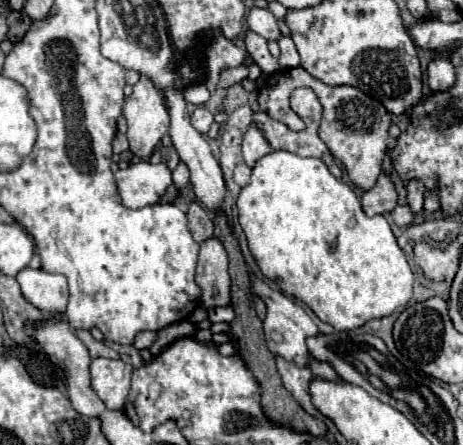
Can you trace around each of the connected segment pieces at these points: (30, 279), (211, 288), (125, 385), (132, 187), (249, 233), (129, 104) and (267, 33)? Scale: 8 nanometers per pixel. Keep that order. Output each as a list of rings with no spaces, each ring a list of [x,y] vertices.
[[[26,267],[16,275],[22,295],[44,313],[62,313],[68,303],[66,277]]]
[[[208,239],[200,245],[196,283],[202,289],[204,307],[226,307],[230,303],[228,257],[218,239]]]
[[[92,359],[90,385],[108,409],[122,409],[130,389],[132,367],[114,359]]]
[[[148,161],[118,169],[114,177],[120,203],[128,209],[140,209],[158,203],[158,199],[172,183],[172,173],[164,163],[152,165]]]
[[[272,151],[272,153],[264,155],[252,167],[250,183],[246,187],[242,187],[242,191],[238,195],[238,213],[240,213],[240,225],[242,225],[242,229],[246,233],[246,239],[248,239],[248,247],[252,251],[252,255],[254,255],[260,271],[264,273],[264,277],[268,277],[270,281],[274,281],[280,287],[282,293],[294,295],[296,299],[300,299],[302,303],[306,303],[314,311],[314,315],[318,315],[320,321],[330,323],[334,329],[340,329],[340,331],[358,329],[366,321],[370,321],[374,317],[386,317],[386,315],[390,315],[396,307],[406,305],[410,301],[410,297],[412,297],[414,275],[412,275],[412,269],[410,269],[410,265],[406,261],[406,255],[402,253],[402,249],[396,243],[398,237],[394,237],[387,219],[383,215],[368,217],[362,211],[362,205],[360,205],[360,199],[356,197],[356,193],[344,181],[338,181],[328,171],[328,167],[324,165],[324,161],[320,161],[320,159],[304,159],[304,157],[294,155],[290,151]]]
[[[140,77],[140,81],[134,85],[132,95],[126,97],[124,117],[128,121],[126,135],[130,141],[130,151],[140,159],[148,159],[154,153],[154,149],[160,145],[160,139],[168,133],[168,127],[170,127],[166,93],[160,87],[156,87],[150,77]]]
[[[254,7],[250,13],[248,13],[248,27],[262,35],[266,41],[278,41],[282,37],[280,29],[278,29],[278,23],[274,19],[274,15],[268,11],[268,9],[258,9]]]

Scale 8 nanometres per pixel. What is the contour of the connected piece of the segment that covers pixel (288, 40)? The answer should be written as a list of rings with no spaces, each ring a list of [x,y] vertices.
[[[282,37],[278,41],[280,45],[280,59],[278,59],[278,65],[282,71],[290,69],[290,67],[298,67],[300,65],[300,55],[296,51],[296,45],[292,41],[292,37]]]

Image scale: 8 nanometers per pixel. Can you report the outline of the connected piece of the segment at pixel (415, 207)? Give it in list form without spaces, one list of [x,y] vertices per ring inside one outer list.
[[[412,179],[406,189],[408,189],[408,205],[410,205],[410,209],[414,213],[420,213],[422,207],[424,207],[424,193],[426,193],[424,183],[418,181],[418,179]]]

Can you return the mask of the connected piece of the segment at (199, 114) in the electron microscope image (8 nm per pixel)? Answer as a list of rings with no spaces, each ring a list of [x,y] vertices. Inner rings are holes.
[[[204,105],[194,109],[194,113],[192,113],[192,125],[194,125],[196,131],[200,131],[200,133],[208,133],[212,121],[214,121],[214,115],[212,115]]]

